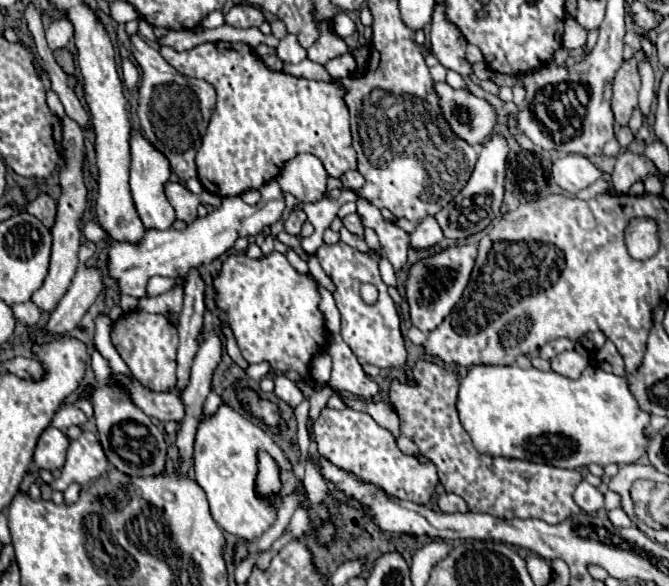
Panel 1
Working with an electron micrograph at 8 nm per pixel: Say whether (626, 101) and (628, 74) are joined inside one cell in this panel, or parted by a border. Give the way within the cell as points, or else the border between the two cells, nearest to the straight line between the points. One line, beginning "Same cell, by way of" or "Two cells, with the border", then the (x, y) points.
Same cell, by way of (621, 88)

